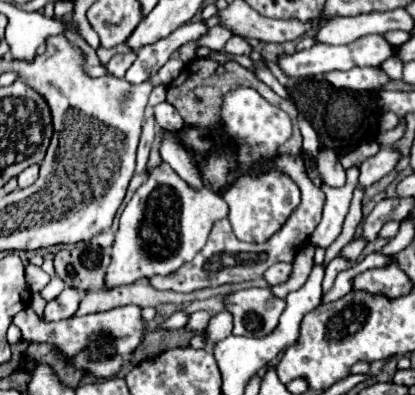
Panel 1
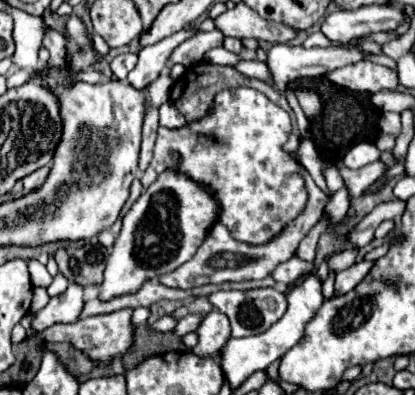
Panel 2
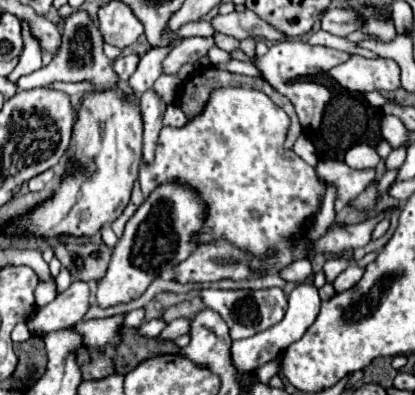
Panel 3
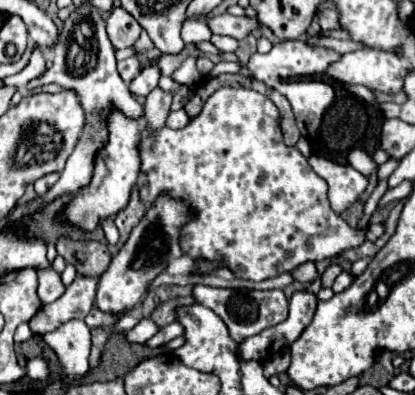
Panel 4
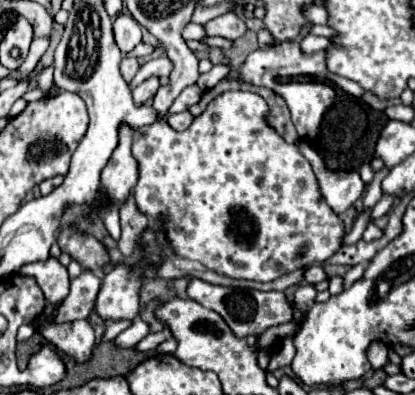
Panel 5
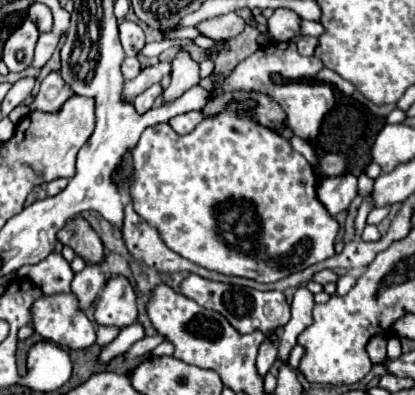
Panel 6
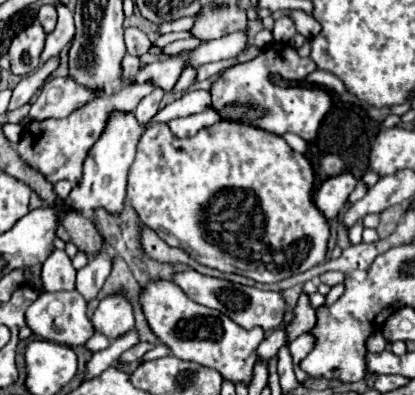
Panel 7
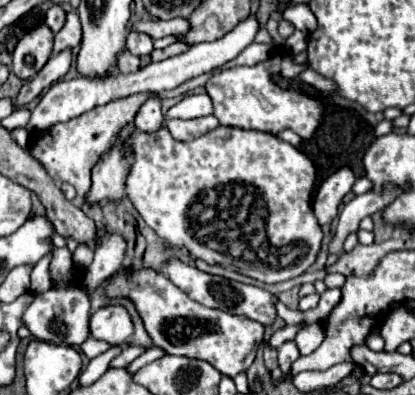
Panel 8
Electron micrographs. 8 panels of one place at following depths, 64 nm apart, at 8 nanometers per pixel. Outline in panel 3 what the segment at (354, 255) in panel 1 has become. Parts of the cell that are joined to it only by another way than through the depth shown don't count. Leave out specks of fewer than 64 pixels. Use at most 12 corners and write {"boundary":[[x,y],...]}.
{"boundary":[[332,258],[324,264],[326,282],[332,284],[350,260]]}

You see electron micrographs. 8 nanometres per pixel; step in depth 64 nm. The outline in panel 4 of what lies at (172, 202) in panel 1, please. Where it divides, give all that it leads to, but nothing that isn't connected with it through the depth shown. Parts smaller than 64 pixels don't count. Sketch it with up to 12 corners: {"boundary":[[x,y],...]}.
{"boundary":[[160,196],[100,276],[96,306],[132,310],[184,256],[188,208]]}

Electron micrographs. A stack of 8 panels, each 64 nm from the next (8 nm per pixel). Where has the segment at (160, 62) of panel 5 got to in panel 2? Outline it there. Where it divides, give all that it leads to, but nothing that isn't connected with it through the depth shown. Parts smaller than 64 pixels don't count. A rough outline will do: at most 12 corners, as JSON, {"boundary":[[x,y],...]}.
{"boundary":[[220,30],[198,32],[184,40],[166,66],[186,68],[202,62],[204,54],[222,46]]}

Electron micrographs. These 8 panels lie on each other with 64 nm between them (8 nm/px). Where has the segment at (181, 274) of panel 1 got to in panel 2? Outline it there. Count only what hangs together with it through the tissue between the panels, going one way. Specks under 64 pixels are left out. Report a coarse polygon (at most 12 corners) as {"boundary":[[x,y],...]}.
{"boundary":[[304,170],[304,212],[262,246],[214,224],[194,258],[160,276],[172,288],[268,276],[296,254],[328,196]]}

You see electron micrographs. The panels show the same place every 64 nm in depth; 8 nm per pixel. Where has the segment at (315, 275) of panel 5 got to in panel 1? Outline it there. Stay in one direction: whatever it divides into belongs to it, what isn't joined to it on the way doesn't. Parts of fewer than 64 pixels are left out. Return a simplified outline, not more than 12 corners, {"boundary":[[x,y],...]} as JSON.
{"boundary":[[292,262],[268,268],[264,278],[270,286],[284,284],[292,274]]}

